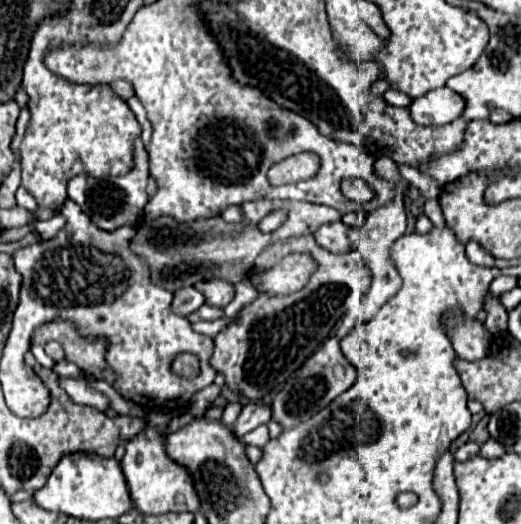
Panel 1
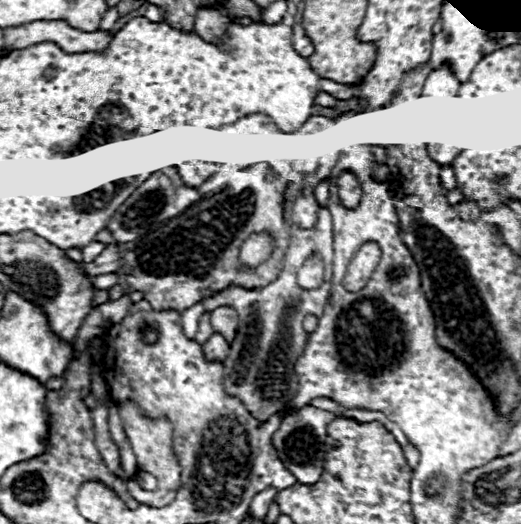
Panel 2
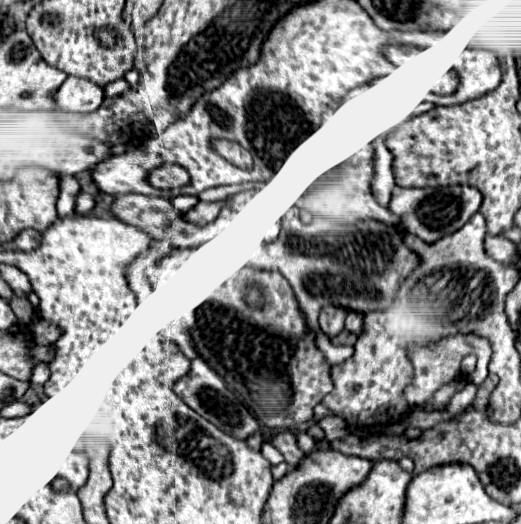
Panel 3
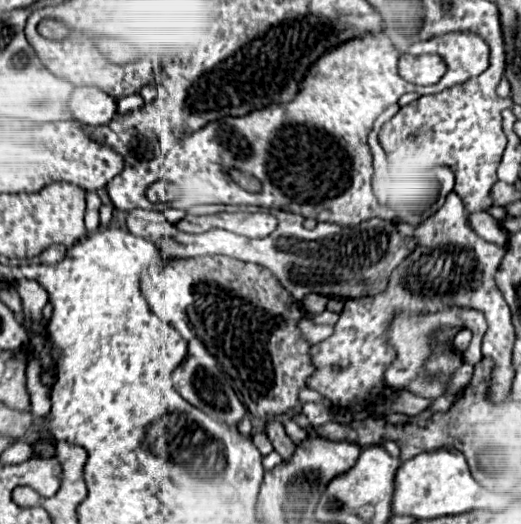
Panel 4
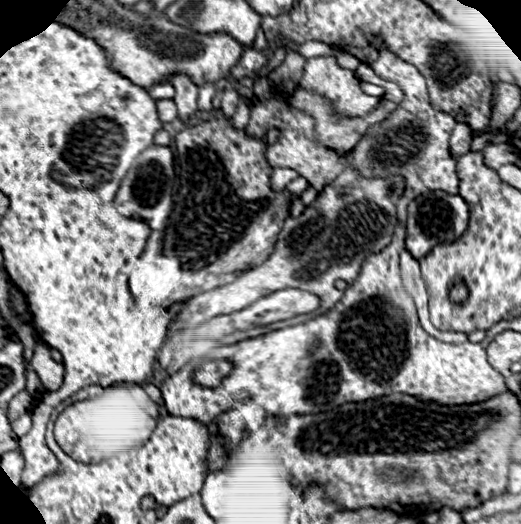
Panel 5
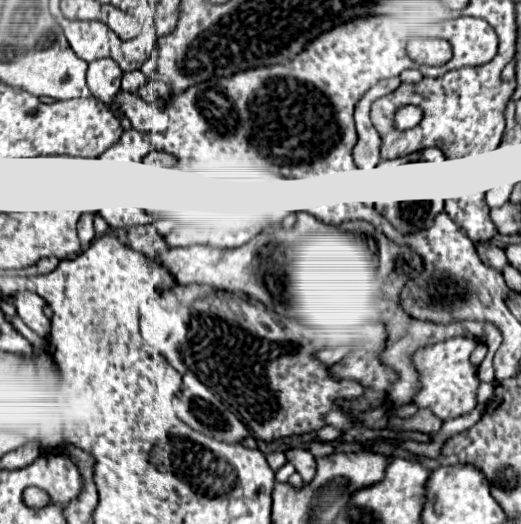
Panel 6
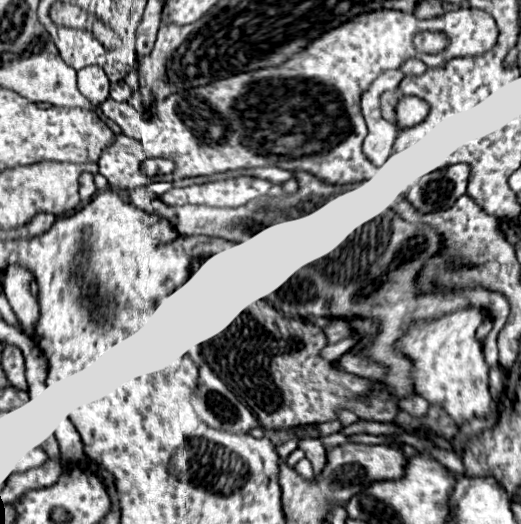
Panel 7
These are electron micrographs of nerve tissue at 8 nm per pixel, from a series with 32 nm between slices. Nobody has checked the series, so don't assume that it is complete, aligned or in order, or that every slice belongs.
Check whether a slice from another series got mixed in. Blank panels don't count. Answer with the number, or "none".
none

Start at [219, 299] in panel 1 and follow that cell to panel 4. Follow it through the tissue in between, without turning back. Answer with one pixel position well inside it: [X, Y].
[316, 304]

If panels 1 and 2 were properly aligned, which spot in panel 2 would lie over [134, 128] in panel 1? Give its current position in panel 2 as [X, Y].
[376, 431]

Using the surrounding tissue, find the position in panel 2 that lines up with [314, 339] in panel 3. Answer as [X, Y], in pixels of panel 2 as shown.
[207, 301]

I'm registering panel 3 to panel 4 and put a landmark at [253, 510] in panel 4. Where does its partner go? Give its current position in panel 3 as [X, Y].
[261, 517]

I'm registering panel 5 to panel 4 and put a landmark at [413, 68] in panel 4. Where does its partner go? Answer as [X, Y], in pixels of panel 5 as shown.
[501, 356]

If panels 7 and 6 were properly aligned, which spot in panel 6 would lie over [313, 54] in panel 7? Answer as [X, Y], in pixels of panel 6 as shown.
[312, 58]

